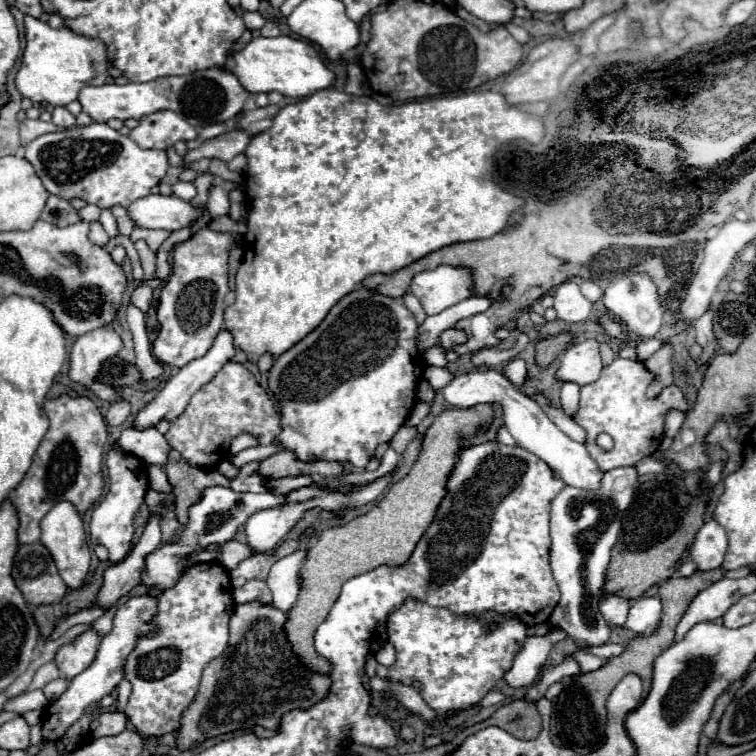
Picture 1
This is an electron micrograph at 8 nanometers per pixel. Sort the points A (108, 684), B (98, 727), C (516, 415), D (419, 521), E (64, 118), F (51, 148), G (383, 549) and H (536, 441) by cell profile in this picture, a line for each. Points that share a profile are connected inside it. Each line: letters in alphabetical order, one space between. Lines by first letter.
A
B
C H
D G
E
F

